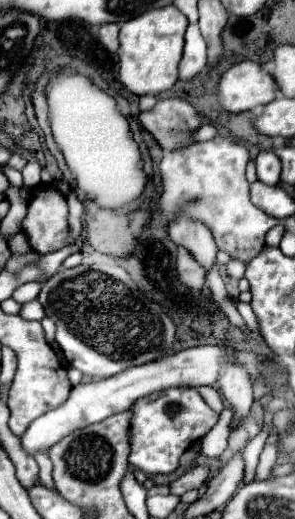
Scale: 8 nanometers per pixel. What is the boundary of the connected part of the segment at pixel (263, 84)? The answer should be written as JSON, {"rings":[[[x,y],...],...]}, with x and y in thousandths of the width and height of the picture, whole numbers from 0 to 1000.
{"rings":[[[834,116],[793,123],[746,146],[739,193],[746,204],[786,220],[841,216],[868,204],[902,204],[936,189],[942,162],[888,123]]]}

